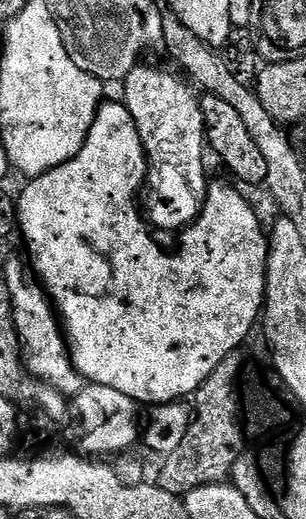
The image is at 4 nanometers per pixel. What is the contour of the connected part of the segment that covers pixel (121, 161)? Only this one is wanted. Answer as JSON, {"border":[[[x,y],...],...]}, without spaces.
{"border":[[[101,101],[96,112],[96,119],[88,133],[88,139],[78,152],[78,156],[71,158],[66,164],[46,172],[42,176],[31,179],[21,194],[18,194],[20,208],[19,233],[24,233],[24,242],[32,253],[31,265],[34,267],[35,277],[40,286],[44,288],[51,304],[58,311],[59,321],[62,323],[63,333],[70,343],[74,363],[79,373],[89,383],[97,386],[118,388],[126,396],[130,396],[137,404],[153,404],[163,402],[179,402],[195,395],[196,389],[230,356],[232,350],[240,350],[243,342],[247,340],[248,333],[257,329],[258,319],[264,309],[264,289],[268,275],[268,239],[266,226],[260,223],[256,210],[235,190],[235,185],[227,186],[224,182],[213,181],[208,188],[208,199],[196,221],[191,226],[185,226],[179,235],[180,247],[173,254],[167,254],[154,239],[148,235],[149,227],[142,217],[142,210],[136,207],[136,193],[141,193],[148,177],[148,156],[144,152],[144,145],[138,136],[138,128],[134,124],[134,116],[124,106],[123,101]]]}

